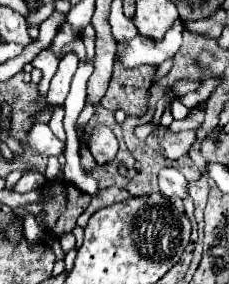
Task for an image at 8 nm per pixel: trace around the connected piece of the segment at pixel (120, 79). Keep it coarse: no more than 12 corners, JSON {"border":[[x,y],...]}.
{"border":[[115,65],[101,99],[127,115],[147,111],[155,67]]}

